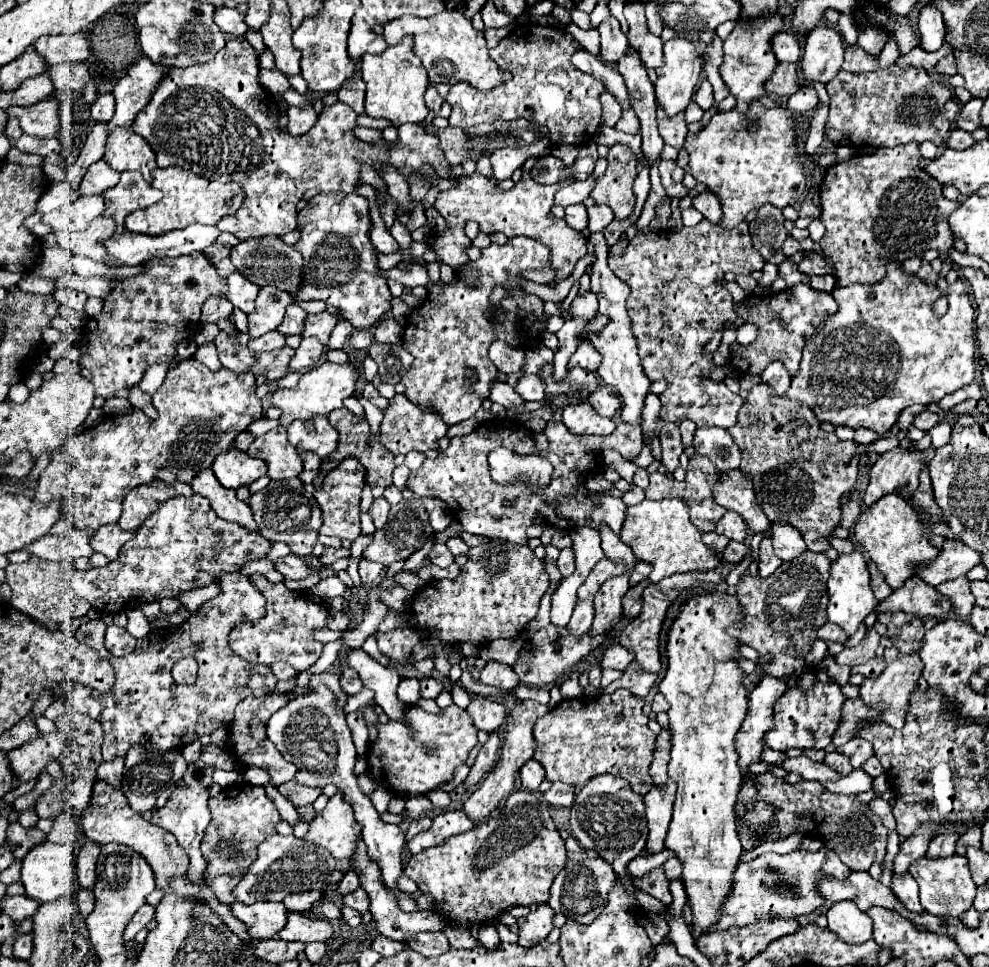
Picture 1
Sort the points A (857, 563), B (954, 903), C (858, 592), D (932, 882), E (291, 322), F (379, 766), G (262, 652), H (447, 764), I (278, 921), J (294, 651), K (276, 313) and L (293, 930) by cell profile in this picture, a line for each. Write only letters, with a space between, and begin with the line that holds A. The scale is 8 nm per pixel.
A C
B D
E
F H
G J
I
K
L

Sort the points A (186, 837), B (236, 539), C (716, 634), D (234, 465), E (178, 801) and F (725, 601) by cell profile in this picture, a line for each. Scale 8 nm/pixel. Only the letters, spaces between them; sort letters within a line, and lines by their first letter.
A E
B
C F
D

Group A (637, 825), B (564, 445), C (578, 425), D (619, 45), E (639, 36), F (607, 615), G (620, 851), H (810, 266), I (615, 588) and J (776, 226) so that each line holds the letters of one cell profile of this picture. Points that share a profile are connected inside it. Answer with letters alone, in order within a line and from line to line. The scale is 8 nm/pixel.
A G
B
C
D
E
F I
H
J

